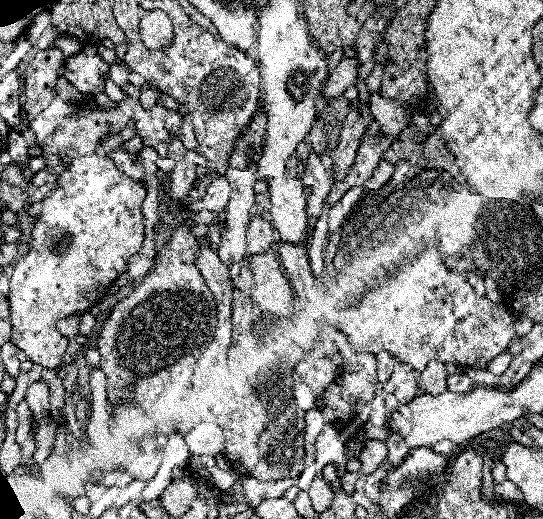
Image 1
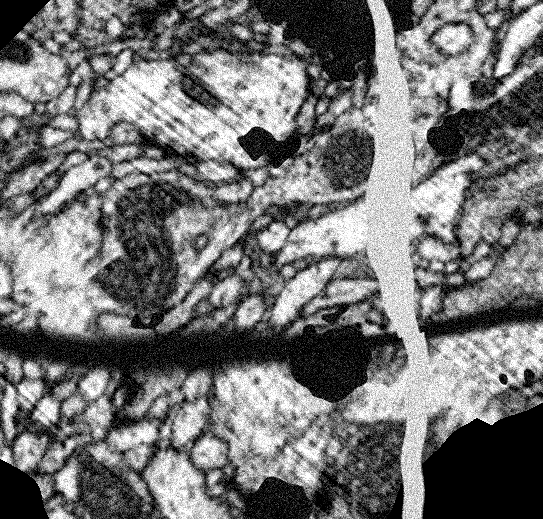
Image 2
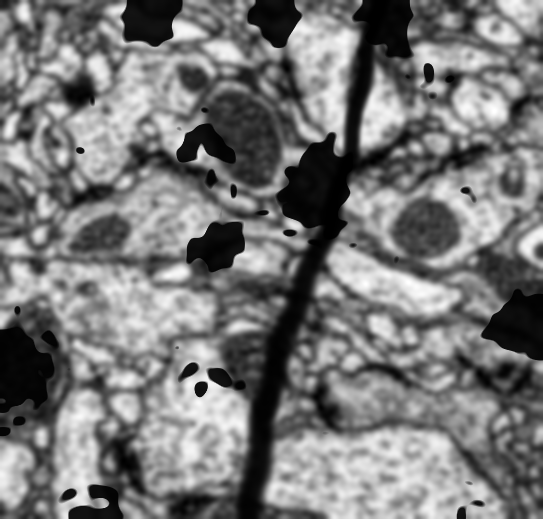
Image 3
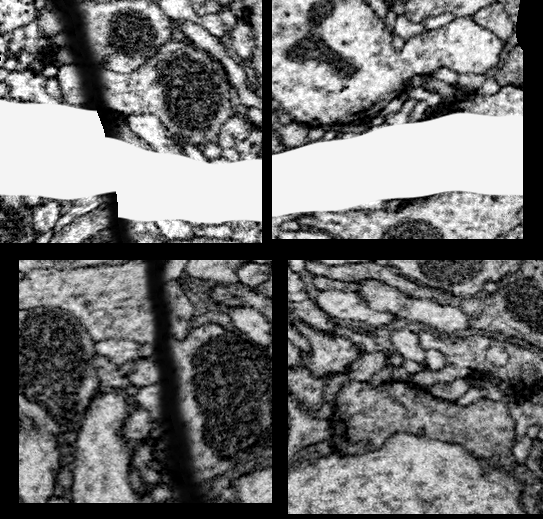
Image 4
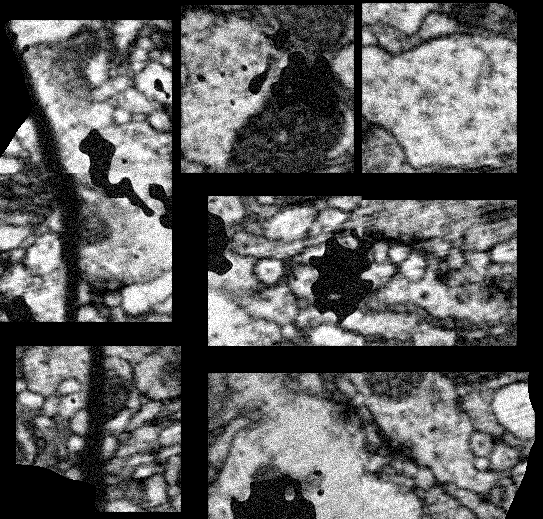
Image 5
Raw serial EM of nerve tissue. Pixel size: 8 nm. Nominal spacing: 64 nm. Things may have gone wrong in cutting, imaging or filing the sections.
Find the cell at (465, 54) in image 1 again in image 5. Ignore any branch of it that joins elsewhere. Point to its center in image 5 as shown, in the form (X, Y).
(464, 101)

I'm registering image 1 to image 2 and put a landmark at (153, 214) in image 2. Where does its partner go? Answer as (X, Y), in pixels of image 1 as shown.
(141, 341)

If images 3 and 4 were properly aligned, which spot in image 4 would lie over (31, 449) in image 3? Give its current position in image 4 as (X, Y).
(52, 456)

